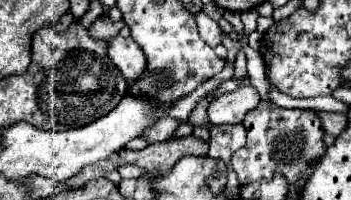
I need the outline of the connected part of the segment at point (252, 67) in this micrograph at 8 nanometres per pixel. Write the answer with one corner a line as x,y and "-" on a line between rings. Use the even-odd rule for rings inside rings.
244,45
244,53
246,53
246,61
248,61
248,75
250,75
248,79
250,79
250,85
258,87
258,93
260,93
262,101
268,101
268,97
266,97
266,93
268,93
268,81
266,81
264,59
250,45

